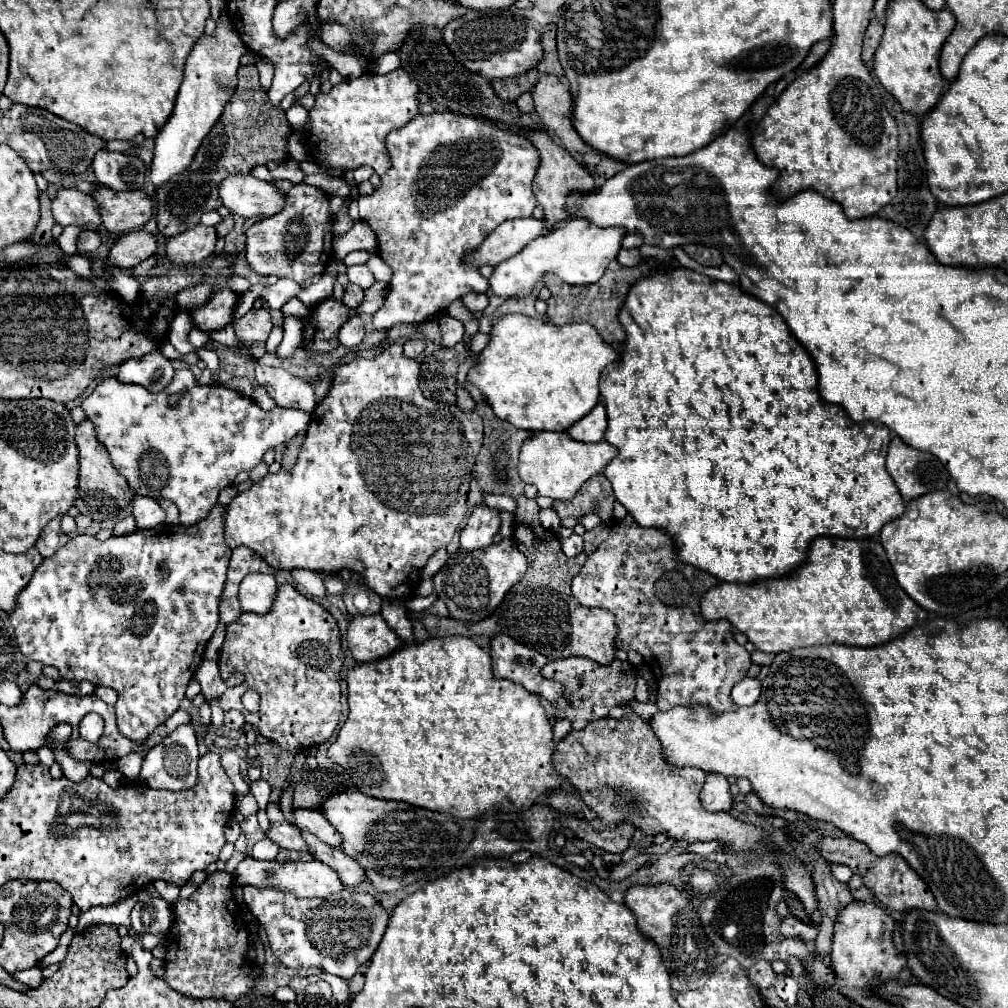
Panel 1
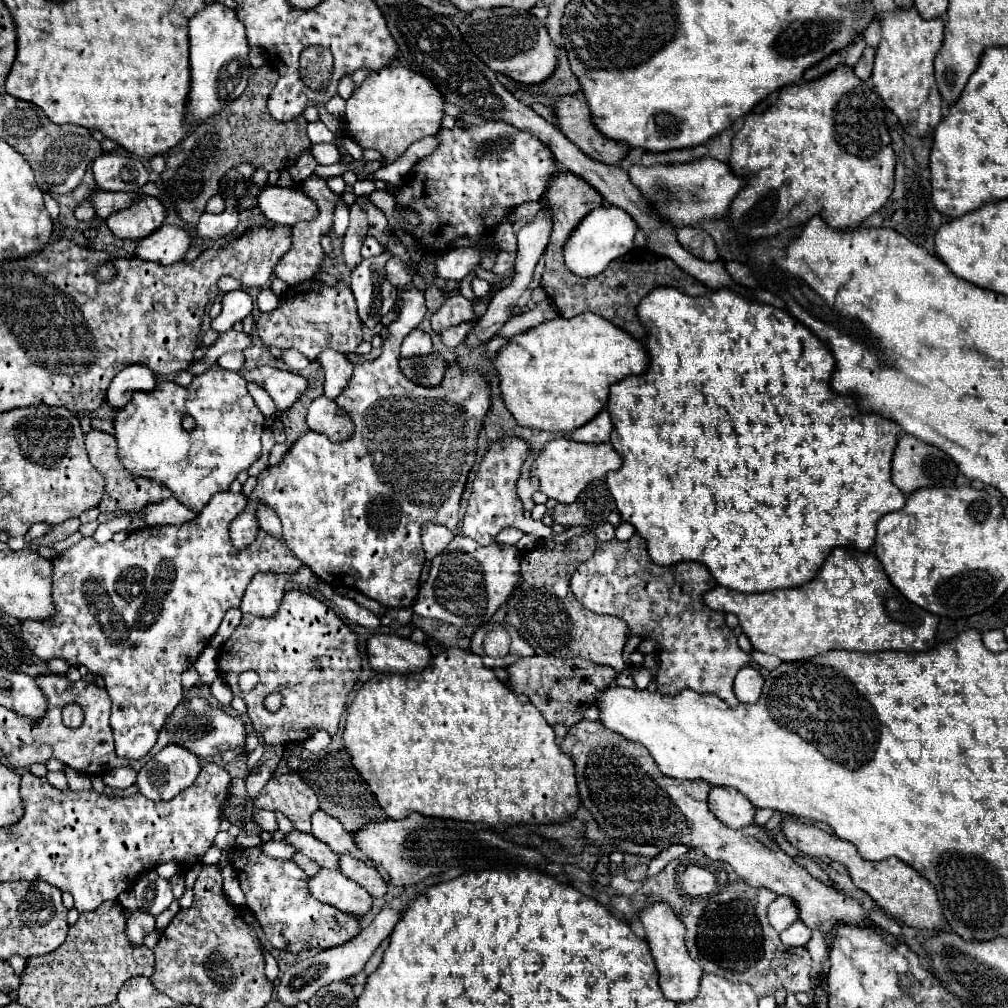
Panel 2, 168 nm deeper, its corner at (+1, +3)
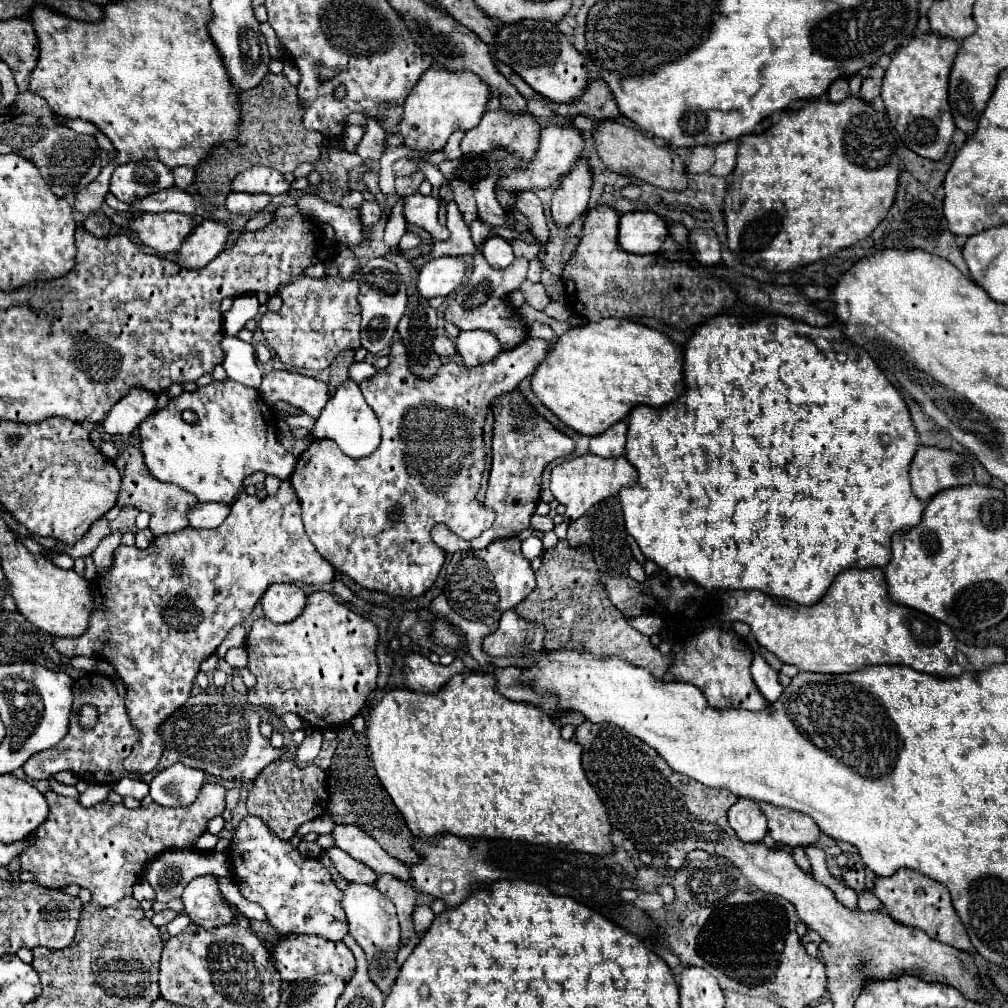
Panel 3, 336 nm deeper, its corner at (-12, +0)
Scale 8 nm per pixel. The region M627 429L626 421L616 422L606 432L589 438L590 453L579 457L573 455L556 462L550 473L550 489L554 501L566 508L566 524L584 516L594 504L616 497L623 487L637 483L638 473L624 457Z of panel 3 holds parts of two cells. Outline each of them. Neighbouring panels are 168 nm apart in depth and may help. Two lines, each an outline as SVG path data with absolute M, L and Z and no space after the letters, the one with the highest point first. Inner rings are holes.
M619 421L606 432L590 437L590 453L602 458L619 458L625 455L626 421Z
M592 453L579 457L570 456L556 462L550 473L550 489L554 501L566 508L564 521L571 524L586 514L594 504L616 497L623 487L637 483L638 473L624 456L619 458L602 458Z

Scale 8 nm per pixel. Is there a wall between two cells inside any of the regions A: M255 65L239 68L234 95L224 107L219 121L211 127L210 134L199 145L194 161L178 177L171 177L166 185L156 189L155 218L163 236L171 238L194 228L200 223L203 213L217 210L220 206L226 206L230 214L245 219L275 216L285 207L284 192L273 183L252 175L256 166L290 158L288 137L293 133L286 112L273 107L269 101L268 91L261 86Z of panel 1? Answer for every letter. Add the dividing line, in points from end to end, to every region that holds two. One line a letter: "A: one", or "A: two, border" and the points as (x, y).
A: two, border (251, 173), (232, 174), (219, 184), (217, 192), (222, 205)

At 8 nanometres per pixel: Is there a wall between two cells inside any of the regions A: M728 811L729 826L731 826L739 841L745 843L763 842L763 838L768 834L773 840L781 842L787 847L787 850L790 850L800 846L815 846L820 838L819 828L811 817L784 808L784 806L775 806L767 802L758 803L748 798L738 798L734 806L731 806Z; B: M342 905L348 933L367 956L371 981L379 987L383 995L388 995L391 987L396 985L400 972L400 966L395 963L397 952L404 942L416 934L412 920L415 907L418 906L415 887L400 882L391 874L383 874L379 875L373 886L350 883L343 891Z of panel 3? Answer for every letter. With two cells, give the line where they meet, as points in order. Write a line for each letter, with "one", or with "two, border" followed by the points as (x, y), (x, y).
A: two, border (758, 803), (758, 808), (766, 820), (767, 833)
B: two, border (373, 885), (394, 906), (403, 942)

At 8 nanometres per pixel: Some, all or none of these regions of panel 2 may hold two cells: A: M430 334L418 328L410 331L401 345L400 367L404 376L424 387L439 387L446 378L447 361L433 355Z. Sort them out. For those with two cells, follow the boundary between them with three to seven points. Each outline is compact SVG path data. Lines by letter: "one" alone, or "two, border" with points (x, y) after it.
A: two, border (431, 353), (416, 355), (401, 357)

